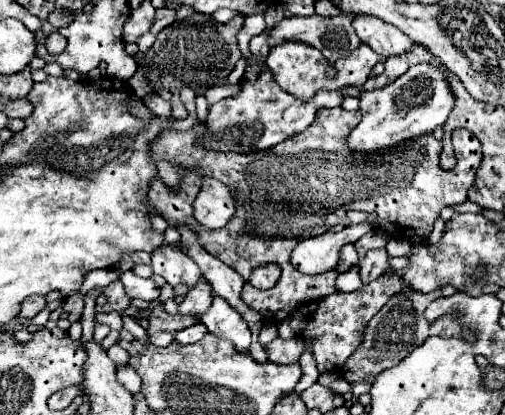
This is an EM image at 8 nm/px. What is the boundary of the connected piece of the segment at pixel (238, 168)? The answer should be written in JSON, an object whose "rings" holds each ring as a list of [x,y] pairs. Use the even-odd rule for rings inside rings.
{"rings":[[[340,106],[324,108],[318,110],[316,120],[306,132],[300,132],[270,150],[250,154],[206,150],[196,142],[206,132],[202,122],[186,132],[172,128],[162,130],[150,144],[150,158],[156,162],[174,162],[174,166],[184,168],[184,174],[178,190],[170,190],[162,180],[154,178],[150,182],[148,198],[172,226],[186,224],[196,230],[202,246],[244,278],[242,300],[246,306],[256,310],[266,324],[280,324],[292,318],[300,306],[336,294],[336,270],[308,276],[292,266],[290,252],[298,242],[322,234],[334,225],[349,226],[365,221],[378,224],[380,218],[384,218],[382,228],[390,234],[404,230],[405,239],[427,239],[440,210],[464,202],[468,188],[474,184],[482,160],[482,148],[468,130],[459,128],[453,131],[452,144],[457,163],[453,170],[442,170],[438,164],[442,142],[434,140],[430,134],[376,156],[350,152],[344,146],[344,140],[358,122],[360,112],[346,112]],[[192,166],[202,166],[204,174],[228,184],[234,194],[236,214],[220,230],[208,230],[192,214],[192,200],[202,186],[202,176],[190,172]],[[363,212],[370,214],[370,220],[361,217]],[[268,264],[276,264],[282,270],[278,284],[270,290],[258,290],[248,284],[252,270]]]}

